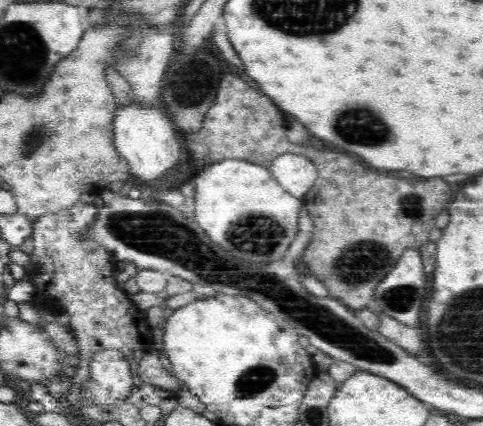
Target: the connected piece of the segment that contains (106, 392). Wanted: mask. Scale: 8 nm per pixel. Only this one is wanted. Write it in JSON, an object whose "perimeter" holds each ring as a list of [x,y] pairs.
{"perimeter":[[[117,351],[101,352],[92,367],[93,381],[85,386],[85,401],[93,399],[97,403],[110,403],[129,392],[132,375],[129,364]]]}

